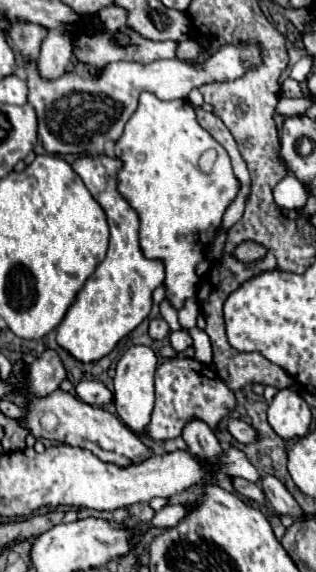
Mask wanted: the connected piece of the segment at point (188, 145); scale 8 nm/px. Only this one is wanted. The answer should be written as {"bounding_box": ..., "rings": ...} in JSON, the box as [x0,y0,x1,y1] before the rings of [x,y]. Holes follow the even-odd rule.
{"bounding_box":[114,93,240,311],"rings":[[[142,93],[140,95],[140,105],[136,113],[130,117],[130,121],[124,127],[124,135],[116,143],[114,157],[122,161],[122,167],[118,171],[118,191],[120,195],[130,203],[130,207],[138,213],[140,217],[140,247],[142,253],[148,259],[158,259],[164,263],[166,269],[166,301],[180,311],[180,305],[188,297],[196,295],[196,265],[204,259],[202,247],[208,247],[208,243],[214,241],[224,213],[228,205],[236,199],[240,191],[240,181],[232,171],[232,161],[226,153],[226,149],[208,133],[204,131],[198,121],[194,107],[190,105],[188,99],[174,99],[174,101],[162,101],[152,93]],[[206,149],[218,149],[218,161],[214,165],[214,171],[210,175],[202,175],[198,169],[198,157]]]}

